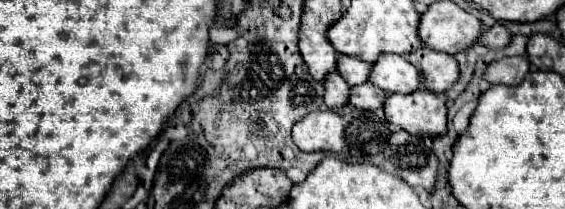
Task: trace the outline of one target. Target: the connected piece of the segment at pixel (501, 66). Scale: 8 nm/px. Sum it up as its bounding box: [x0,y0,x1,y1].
[484,56,530,86]

